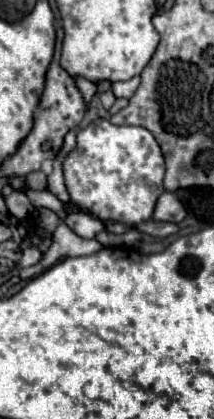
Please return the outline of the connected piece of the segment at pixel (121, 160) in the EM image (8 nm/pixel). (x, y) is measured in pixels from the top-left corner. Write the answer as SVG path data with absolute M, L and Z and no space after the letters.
M95 119L85 129L81 129L77 133L77 147L63 159L63 175L69 197L73 197L79 207L89 209L99 219L113 219L127 225L139 225L153 217L155 203L163 193L163 173L165 163L161 149L145 127L119 127L107 119Z

